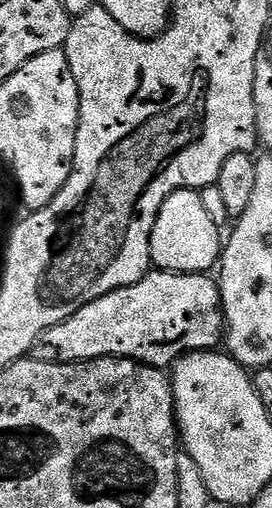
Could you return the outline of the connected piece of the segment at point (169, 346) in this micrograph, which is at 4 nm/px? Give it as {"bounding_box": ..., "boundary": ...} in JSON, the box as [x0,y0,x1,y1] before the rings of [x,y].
{"bounding_box":[34,271,224,366],"boundary":[[[149,271],[138,283],[122,287],[113,293],[86,303],[74,315],[62,319],[50,331],[36,340],[34,356],[37,361],[93,361],[99,357],[128,357],[144,365],[171,366],[186,353],[215,350],[222,341],[224,308],[220,305],[220,287],[211,276],[203,273],[165,273]]]}

